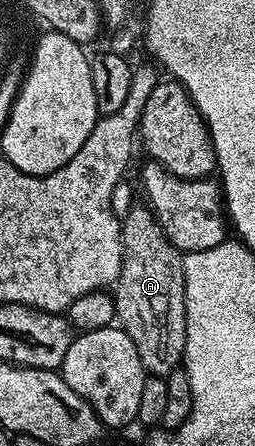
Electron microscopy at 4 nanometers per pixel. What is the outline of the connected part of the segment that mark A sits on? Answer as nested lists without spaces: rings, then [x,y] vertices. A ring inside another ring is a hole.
[[[134,205],[130,209],[130,213],[126,213],[126,217],[120,220],[120,240],[122,241],[122,269],[120,275],[114,284],[114,298],[116,300],[116,323],[130,337],[130,341],[134,341],[134,345],[138,349],[138,357],[142,361],[145,372],[152,377],[167,377],[167,375],[177,370],[184,362],[184,350],[186,349],[186,285],[184,284],[184,255],[176,246],[168,240],[166,233],[162,229],[162,225],[156,219],[156,214],[152,212],[152,208],[147,205]]]

